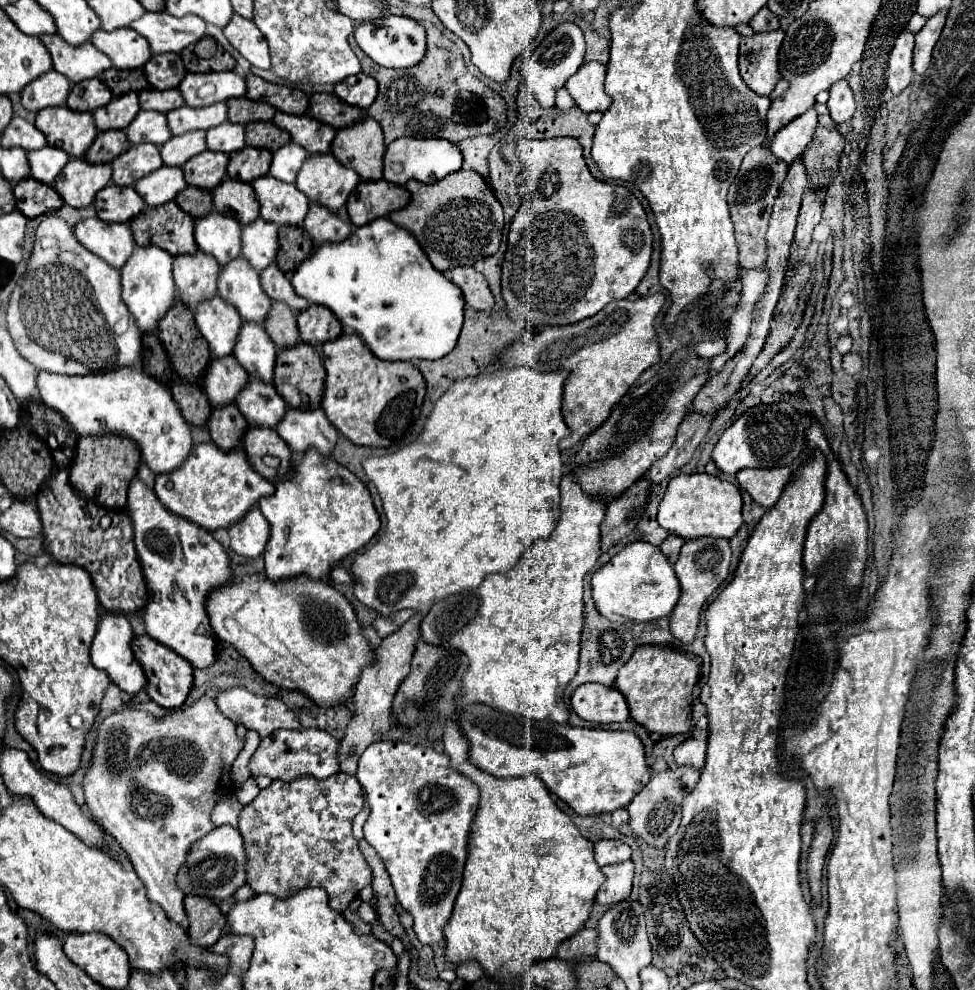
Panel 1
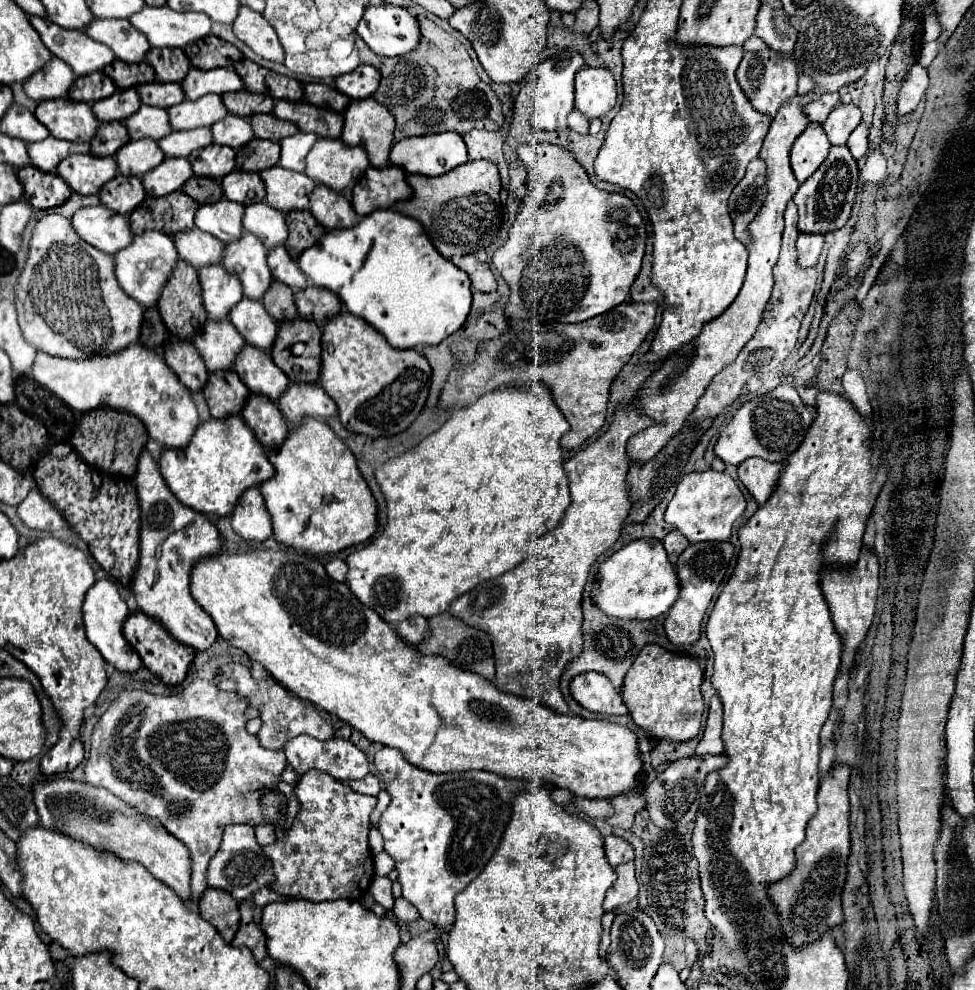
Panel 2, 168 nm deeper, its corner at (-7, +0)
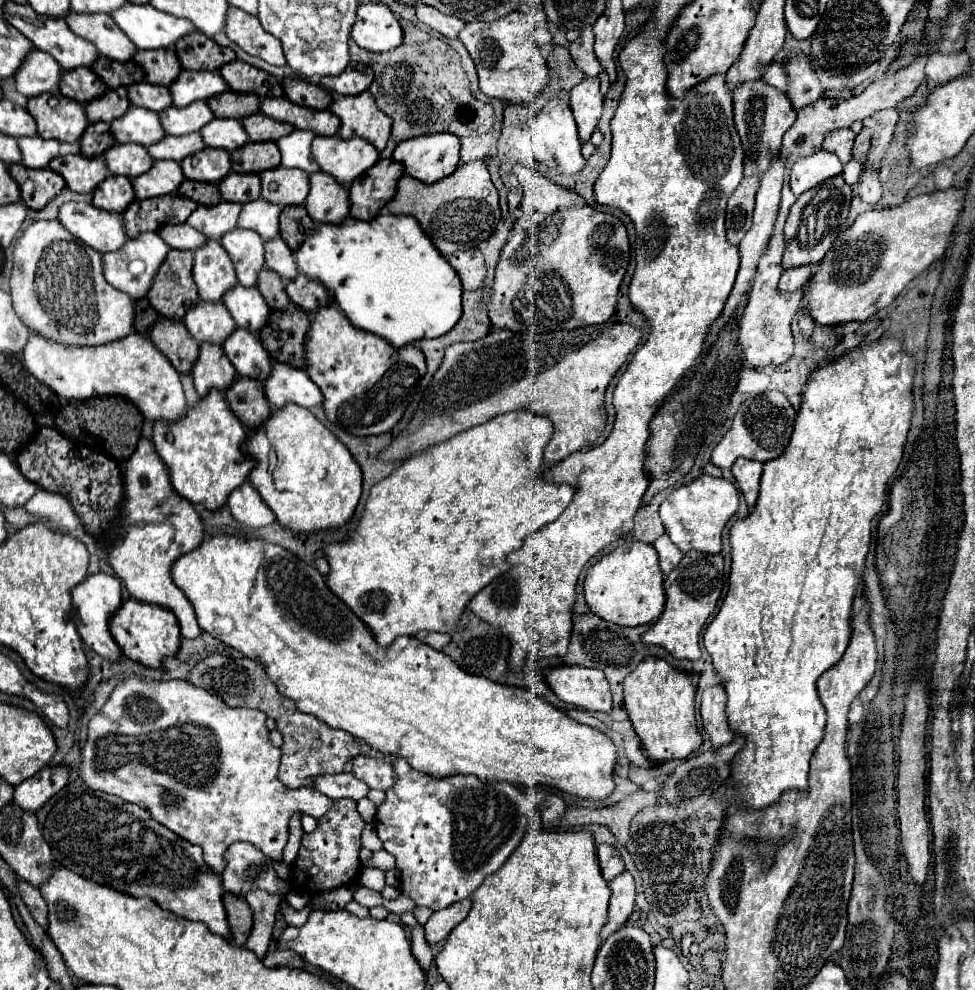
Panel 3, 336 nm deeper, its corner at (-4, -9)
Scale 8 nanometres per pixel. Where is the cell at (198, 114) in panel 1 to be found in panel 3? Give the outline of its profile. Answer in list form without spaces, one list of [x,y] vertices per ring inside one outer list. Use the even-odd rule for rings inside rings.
[[[199,100],[199,102],[191,102],[191,106],[185,106],[185,108],[169,106],[159,114],[159,118],[165,134],[183,136],[183,134],[199,132],[215,116],[211,114],[211,108],[207,106],[207,102]]]

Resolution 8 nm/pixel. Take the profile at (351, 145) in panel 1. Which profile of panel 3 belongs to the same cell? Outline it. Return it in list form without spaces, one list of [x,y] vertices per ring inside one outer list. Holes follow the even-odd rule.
[[[369,90],[355,96],[335,96],[329,110],[341,120],[341,138],[359,136],[369,140],[377,150],[385,148],[393,120],[377,108]]]

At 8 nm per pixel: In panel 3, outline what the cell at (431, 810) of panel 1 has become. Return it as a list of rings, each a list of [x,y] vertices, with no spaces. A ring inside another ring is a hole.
[[[403,758],[395,760],[397,782],[385,792],[385,800],[377,808],[375,830],[383,848],[395,856],[401,872],[401,892],[417,906],[429,906],[433,912],[473,894],[483,878],[497,872],[529,830],[531,812],[539,810],[545,824],[557,830],[559,818],[565,814],[565,802],[549,792],[525,792],[507,782],[481,782],[475,776],[435,778],[413,770]]]

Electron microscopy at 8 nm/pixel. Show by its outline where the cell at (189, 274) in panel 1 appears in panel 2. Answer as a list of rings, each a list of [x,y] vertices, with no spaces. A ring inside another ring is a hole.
[[[200,229],[182,231],[174,237],[178,255],[182,261],[192,265],[194,269],[202,269],[208,265],[218,265],[222,261],[224,243],[216,237],[210,237],[208,233],[202,233]]]

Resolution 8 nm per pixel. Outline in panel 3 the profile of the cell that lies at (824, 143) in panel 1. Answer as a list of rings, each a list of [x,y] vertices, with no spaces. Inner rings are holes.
[[[843,176],[831,178],[829,182],[823,182],[817,188],[803,192],[797,198],[797,202],[791,206],[783,230],[787,242],[787,250],[783,252],[783,270],[805,266],[805,264],[817,264],[831,248],[837,234],[845,230],[849,204],[851,204],[851,188],[845,184]]]

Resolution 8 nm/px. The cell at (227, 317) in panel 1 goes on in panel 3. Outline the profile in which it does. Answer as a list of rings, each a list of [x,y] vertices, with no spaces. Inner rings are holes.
[[[207,240],[195,250],[193,278],[199,296],[207,302],[221,300],[223,294],[237,284],[235,266],[223,246],[219,246],[219,240]]]

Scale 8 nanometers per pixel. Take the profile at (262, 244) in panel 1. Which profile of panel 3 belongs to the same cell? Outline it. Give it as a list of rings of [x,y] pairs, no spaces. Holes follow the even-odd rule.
[[[257,198],[255,202],[243,204],[237,226],[255,230],[267,242],[267,240],[279,236],[279,214],[281,214],[281,210],[283,210],[283,206],[275,206],[273,202]]]

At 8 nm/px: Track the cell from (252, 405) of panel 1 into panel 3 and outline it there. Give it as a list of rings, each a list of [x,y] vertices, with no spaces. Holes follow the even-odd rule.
[[[237,326],[237,330],[225,338],[223,348],[239,376],[249,376],[261,382],[269,376],[271,372],[269,354],[267,350],[263,350],[259,338],[247,328]]]

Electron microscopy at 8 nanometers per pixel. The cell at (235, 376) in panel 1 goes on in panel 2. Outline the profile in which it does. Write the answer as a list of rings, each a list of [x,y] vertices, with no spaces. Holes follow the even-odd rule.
[[[206,321],[194,337],[194,347],[200,351],[208,373],[234,369],[234,359],[244,349],[246,341],[230,321]]]

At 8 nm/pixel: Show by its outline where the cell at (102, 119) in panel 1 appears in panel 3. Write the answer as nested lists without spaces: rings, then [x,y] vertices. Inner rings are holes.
[[[119,86],[115,90],[107,90],[103,96],[91,100],[85,104],[85,110],[89,112],[89,122],[111,122],[119,116],[123,116],[129,108],[127,88]]]

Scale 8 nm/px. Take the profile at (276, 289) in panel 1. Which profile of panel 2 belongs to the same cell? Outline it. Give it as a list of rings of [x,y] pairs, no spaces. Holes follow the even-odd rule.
[[[278,247],[268,253],[268,267],[272,271],[274,281],[280,281],[294,291],[302,291],[308,287],[308,279],[304,277],[298,263],[288,255],[284,247]]]

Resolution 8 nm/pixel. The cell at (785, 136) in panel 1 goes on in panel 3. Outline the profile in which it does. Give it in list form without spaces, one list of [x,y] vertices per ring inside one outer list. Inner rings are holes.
[[[819,150],[807,158],[801,158],[793,164],[791,170],[791,192],[801,196],[805,190],[843,174],[843,164],[835,154]]]

